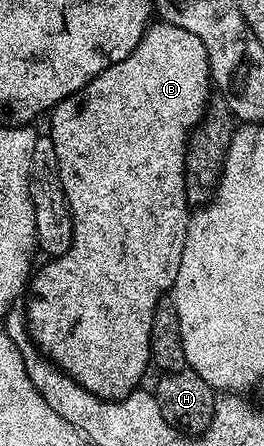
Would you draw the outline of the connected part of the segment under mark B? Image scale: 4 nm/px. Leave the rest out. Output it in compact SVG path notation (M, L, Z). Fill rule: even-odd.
M153 22L146 27L139 46L135 46L135 50L131 50L131 54L127 54L123 62L107 66L107 70L91 78L91 82L87 82L83 90L63 98L63 102L56 104L53 111L48 113L47 135L55 142L57 169L61 171L61 185L69 197L69 209L73 215L73 237L71 246L62 256L46 259L44 261L46 264L32 273L27 284L29 301L23 304L23 311L32 343L37 345L41 355L100 400L121 400L124 396L138 391L140 384L137 383L144 378L145 371L151 368L149 355L151 318L157 303L172 289L175 274L179 274L179 262L183 262L183 242L187 238L187 226L191 215L191 207L184 196L185 150L189 136L203 120L207 105L210 103L209 88L211 92L207 50L203 50L203 42L199 42L199 38L191 34L191 30L183 30L183 26Z

